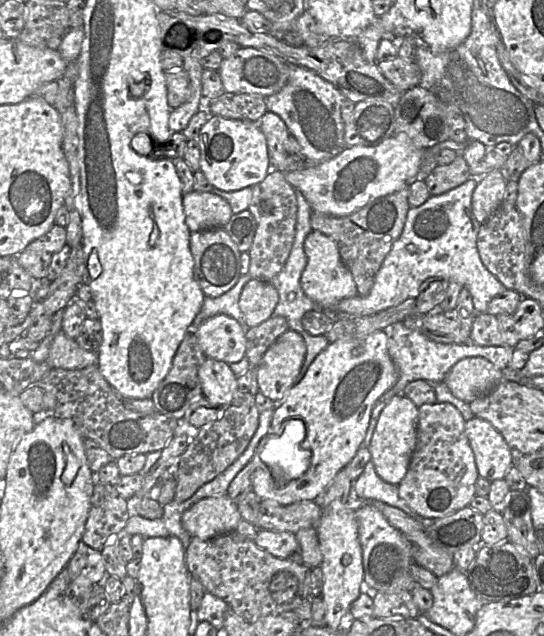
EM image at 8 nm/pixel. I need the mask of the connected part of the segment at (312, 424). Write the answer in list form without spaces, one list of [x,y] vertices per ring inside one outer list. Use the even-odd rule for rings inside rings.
[[[384,330],[375,331],[362,339],[329,343],[314,359],[304,377],[293,385],[284,400],[275,407],[271,421],[274,433],[280,433],[283,424],[290,419],[301,419],[305,423],[306,437],[301,447],[311,451],[308,470],[300,478],[278,486],[270,467],[261,464],[252,474],[252,491],[261,500],[273,500],[281,505],[302,500],[317,501],[336,474],[354,458],[362,446],[375,403],[394,386],[397,377],[396,367],[387,350],[387,335]]]

